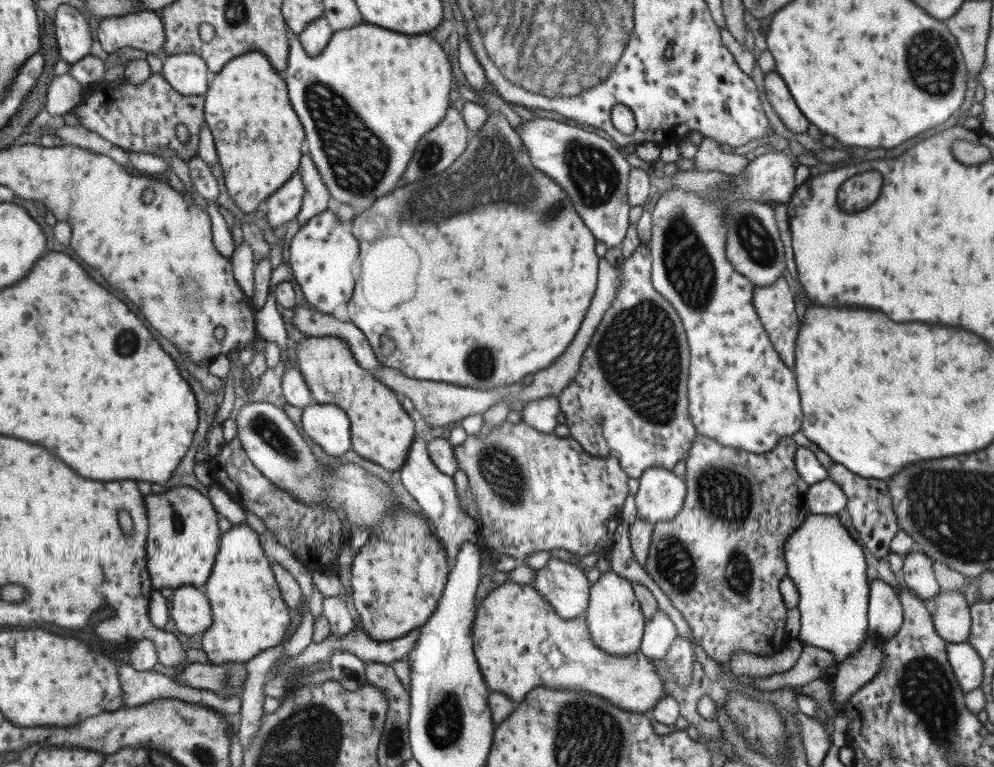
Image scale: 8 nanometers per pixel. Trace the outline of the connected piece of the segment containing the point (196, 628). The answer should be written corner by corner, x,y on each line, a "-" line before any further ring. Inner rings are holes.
182,586
172,590
168,614
175,628
185,636
201,634
212,623
210,606
202,588

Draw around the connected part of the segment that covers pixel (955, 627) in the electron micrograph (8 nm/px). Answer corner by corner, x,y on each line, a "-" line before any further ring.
961,590
939,591
934,599
937,608
931,617
937,636
946,643
965,642
969,634
970,616

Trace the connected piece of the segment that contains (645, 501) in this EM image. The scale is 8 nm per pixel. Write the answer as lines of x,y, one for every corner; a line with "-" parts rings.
647,468
638,479
638,489
634,494
636,513
648,523
654,525
659,521
673,518
682,507
686,486
683,478
675,476
672,470
665,468

